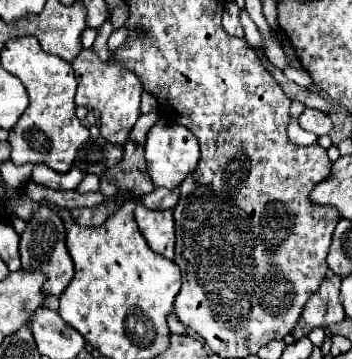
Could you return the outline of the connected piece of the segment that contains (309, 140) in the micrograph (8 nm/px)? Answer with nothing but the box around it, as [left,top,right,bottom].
[288,118,318,146]

